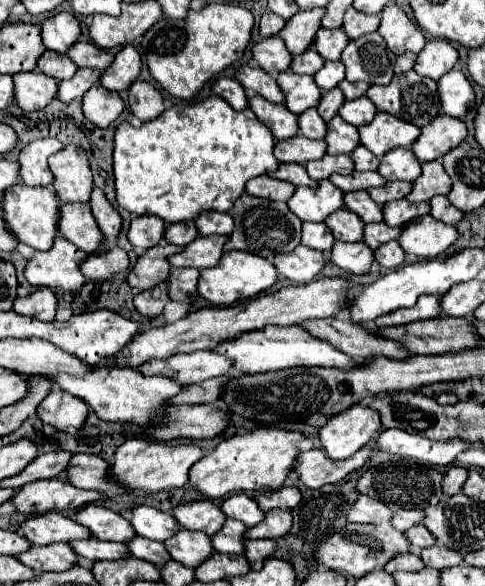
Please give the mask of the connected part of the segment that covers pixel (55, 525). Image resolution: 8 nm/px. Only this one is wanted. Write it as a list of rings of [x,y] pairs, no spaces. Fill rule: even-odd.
[[[47,512],[39,516],[31,516],[21,524],[21,534],[33,544],[53,544],[53,542],[69,542],[69,540],[81,540],[89,538],[89,530],[75,520],[59,514],[59,512]]]

